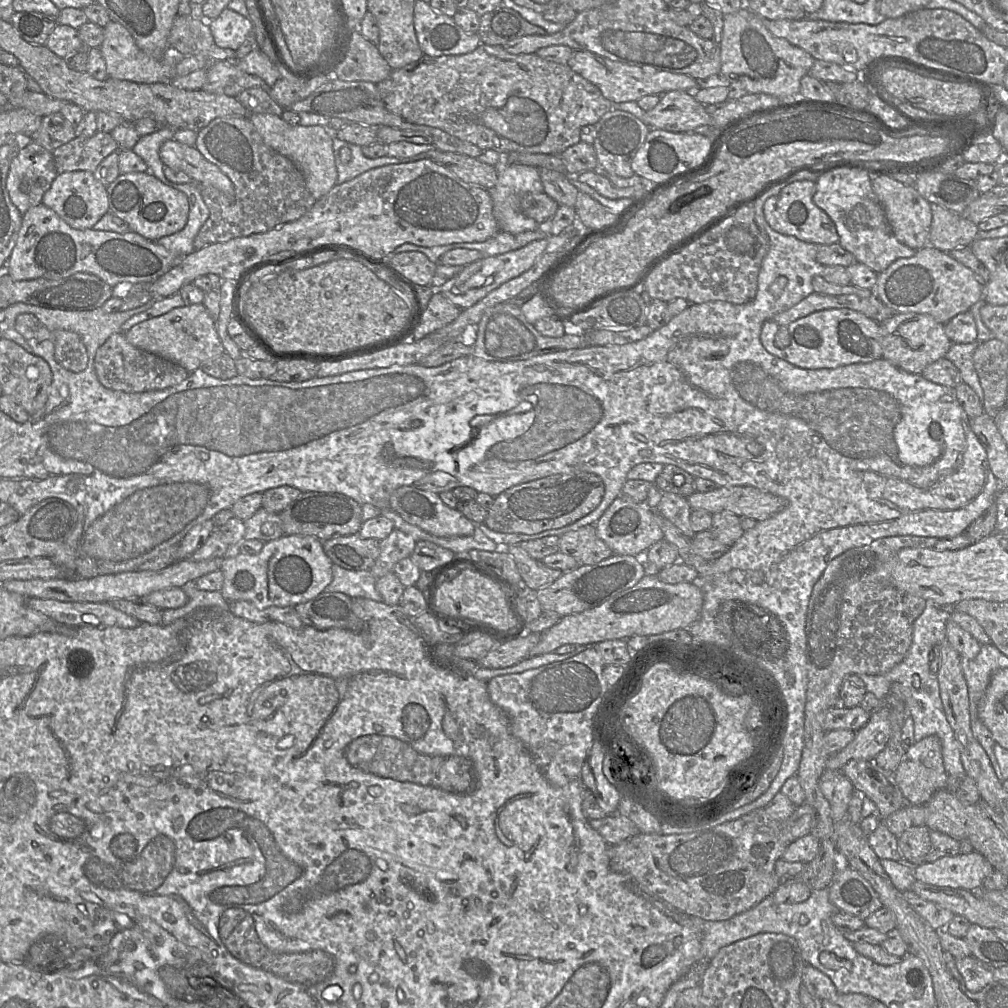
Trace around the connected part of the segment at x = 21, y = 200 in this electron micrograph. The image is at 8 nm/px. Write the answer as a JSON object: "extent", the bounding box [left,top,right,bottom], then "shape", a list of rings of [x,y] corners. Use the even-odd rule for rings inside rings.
{"extent":[6,141,57,215],"shape":[[[33,141],[20,149],[10,163],[6,188],[22,215],[42,203],[45,192],[57,175],[50,151]]]}

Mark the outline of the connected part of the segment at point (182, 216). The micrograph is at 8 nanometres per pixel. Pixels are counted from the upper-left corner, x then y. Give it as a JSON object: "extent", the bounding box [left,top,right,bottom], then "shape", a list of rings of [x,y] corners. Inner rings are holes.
{"extent":[107,171,189,239],"shape":[[[149,171],[120,174],[107,186],[109,210],[125,221],[130,230],[142,237],[158,239],[181,231],[188,221],[189,201],[187,196],[163,184]]]}

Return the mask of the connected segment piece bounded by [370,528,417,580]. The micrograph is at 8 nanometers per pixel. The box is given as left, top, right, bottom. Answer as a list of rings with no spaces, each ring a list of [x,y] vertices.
[[[395,528],[391,534],[379,541],[380,554],[370,569],[376,580],[393,572],[395,565],[402,559],[411,557],[417,541],[408,534]]]

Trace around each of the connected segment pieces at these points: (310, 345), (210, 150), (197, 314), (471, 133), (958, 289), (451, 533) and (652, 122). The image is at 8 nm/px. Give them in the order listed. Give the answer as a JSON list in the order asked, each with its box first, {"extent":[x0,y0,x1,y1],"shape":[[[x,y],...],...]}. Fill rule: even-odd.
[{"extent":[240,251,414,354],"shape":[[[326,251],[315,256],[310,257],[313,262],[312,266],[298,269],[284,271],[278,274],[272,274],[265,278],[259,279],[249,289],[244,304],[240,309],[243,309],[247,316],[245,317],[256,330],[269,342],[269,344],[275,349],[282,352],[302,352],[312,354],[333,354],[341,351],[345,351],[351,348],[360,347],[369,343],[373,343],[379,340],[384,340],[397,336],[404,329],[405,325],[409,321],[414,310],[413,295],[408,288],[400,291],[400,289],[391,286],[385,281],[381,280],[373,271],[367,266],[361,264],[363,261],[357,257],[354,257],[345,252]]]},{"extent":[194,118,317,250],"shape":[[[215,118],[197,132],[195,148],[231,180],[235,190],[233,197],[212,186],[198,185],[209,209],[209,217],[194,239],[195,250],[238,237],[265,233],[295,221],[306,214],[317,200],[309,192],[298,167],[289,158],[265,145],[248,118]]]},{"extent":[125,303,225,373],"shape":[[[203,303],[176,307],[133,326],[125,336],[134,347],[178,364],[189,373],[225,352],[217,333],[216,320]]]},{"extent":[376,43,613,156],"shape":[[[481,43],[474,51],[462,55],[439,57],[423,55],[416,62],[410,63],[403,68],[392,70],[389,77],[377,83],[376,87],[380,98],[389,112],[404,118],[408,122],[443,130],[451,136],[476,145],[483,152],[485,150],[493,150],[499,154],[534,153],[560,156],[567,148],[581,141],[580,133],[583,127],[595,125],[603,115],[612,110],[613,105],[594,84],[573,71],[567,64],[546,60],[536,53],[511,54],[503,46],[490,46],[485,43]]]},{"extent":[871,243,984,324],"shape":[[[927,243],[914,256],[899,258],[879,273],[871,290],[895,313],[929,314],[937,322],[945,324],[983,299],[984,284],[971,269],[955,260],[949,253]]]},{"extent":[390,486,476,537],"shape":[[[401,486],[394,490],[390,496],[390,509],[401,516],[407,523],[439,537],[470,536],[474,533],[476,527],[472,521],[457,509],[448,507],[438,494],[414,486]]]},{"extent":[645,90,711,132],"shape":[[[674,90],[660,94],[660,101],[646,112],[645,124],[650,129],[669,132],[692,132],[700,126],[711,126],[705,105],[686,91]]]}]

